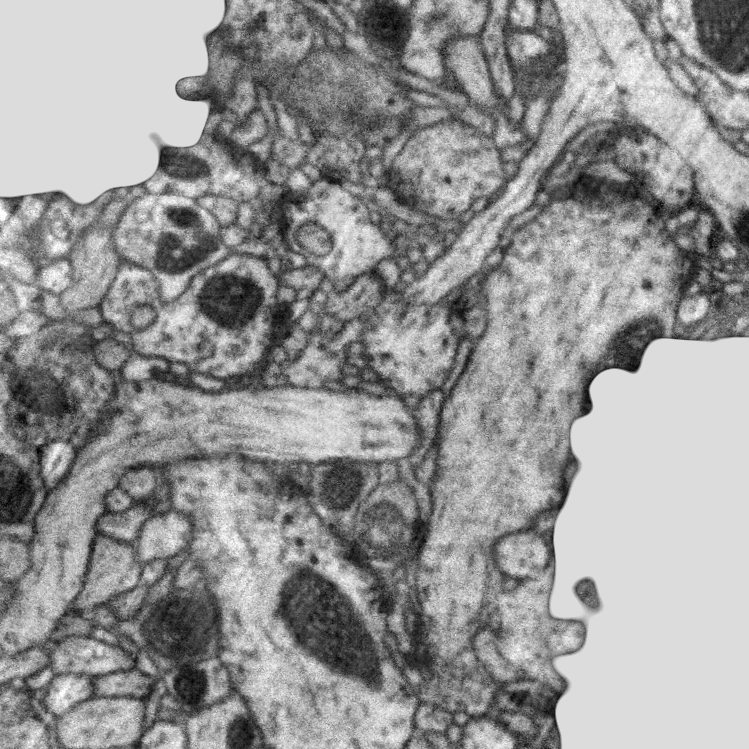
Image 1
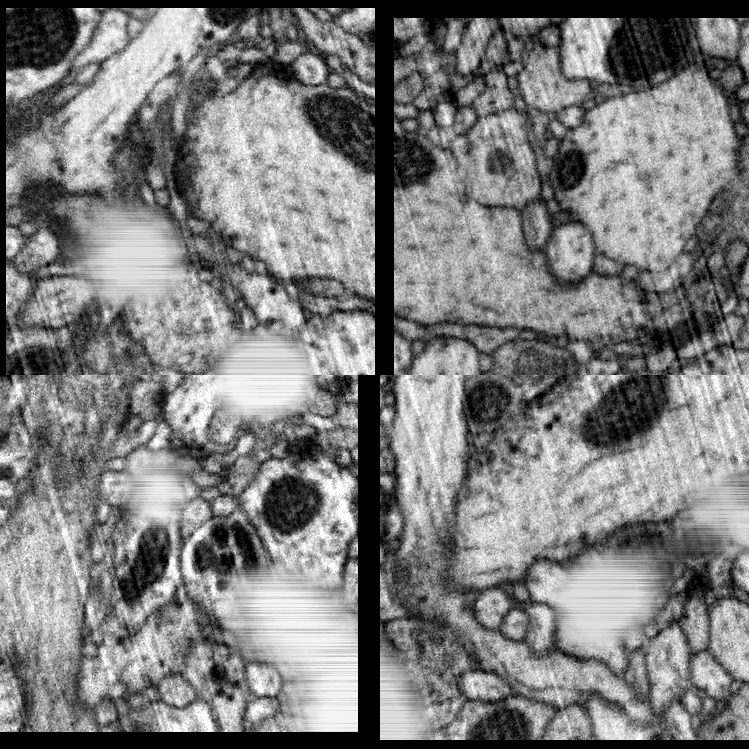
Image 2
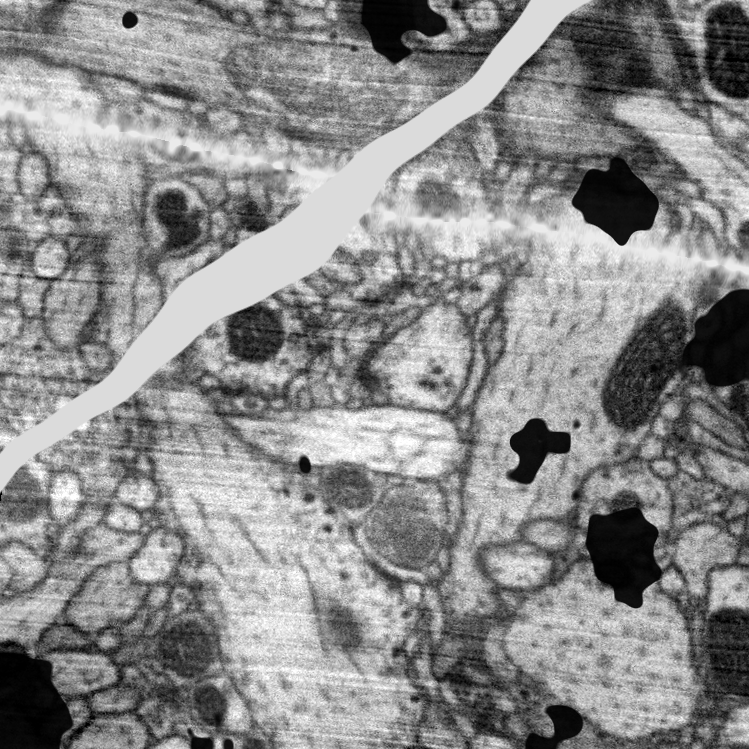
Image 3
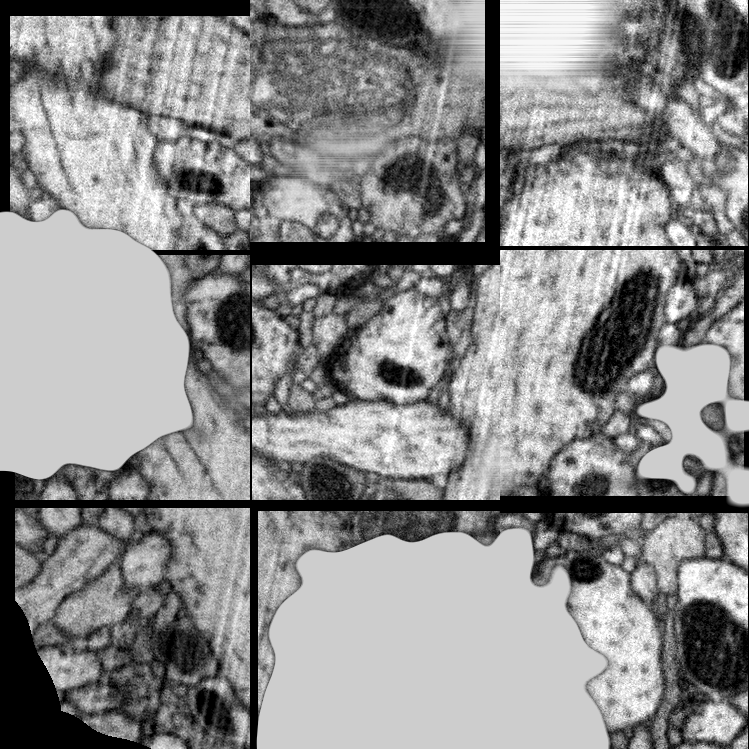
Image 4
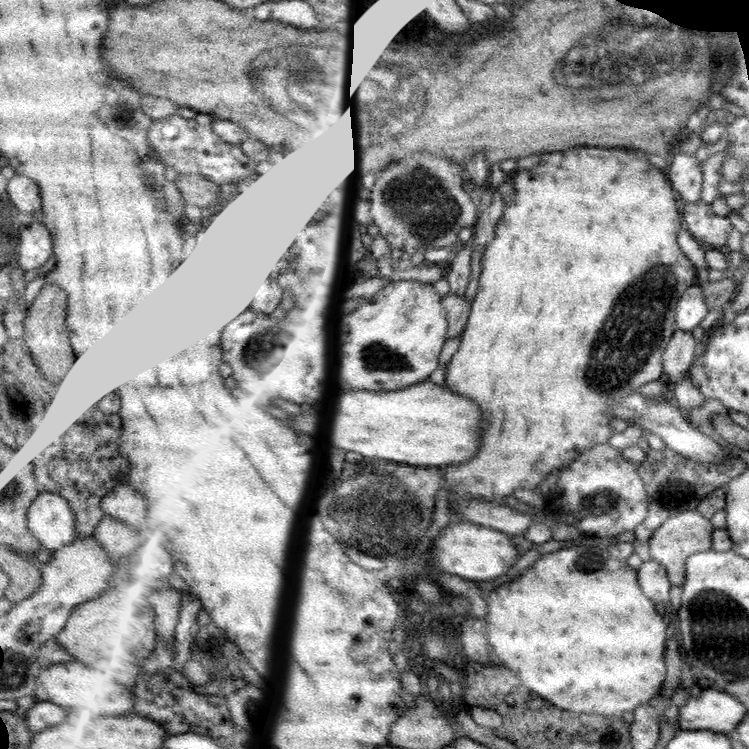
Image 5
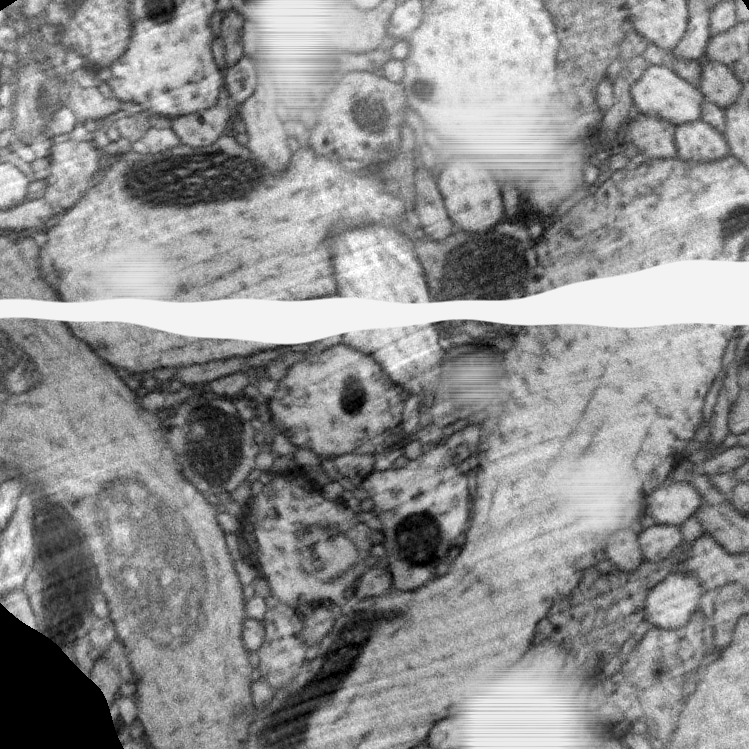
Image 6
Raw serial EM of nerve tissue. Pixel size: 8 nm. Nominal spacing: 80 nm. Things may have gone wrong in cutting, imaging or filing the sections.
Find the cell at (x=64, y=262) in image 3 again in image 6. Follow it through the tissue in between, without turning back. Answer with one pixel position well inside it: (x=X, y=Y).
(x=450, y=731)

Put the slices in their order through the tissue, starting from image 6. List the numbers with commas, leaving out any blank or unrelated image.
6, 5, 4, 3, 2, 1

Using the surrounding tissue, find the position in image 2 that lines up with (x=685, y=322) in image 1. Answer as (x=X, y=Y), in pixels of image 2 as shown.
(x=323, y=73)

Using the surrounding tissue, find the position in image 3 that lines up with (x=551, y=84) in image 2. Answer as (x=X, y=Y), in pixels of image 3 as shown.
(x=706, y=557)

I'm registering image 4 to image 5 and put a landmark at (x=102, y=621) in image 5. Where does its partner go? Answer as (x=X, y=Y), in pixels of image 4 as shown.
(x=86, y=607)

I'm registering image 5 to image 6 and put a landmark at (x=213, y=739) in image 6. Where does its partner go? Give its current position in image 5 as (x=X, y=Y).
(x=157, y=48)

